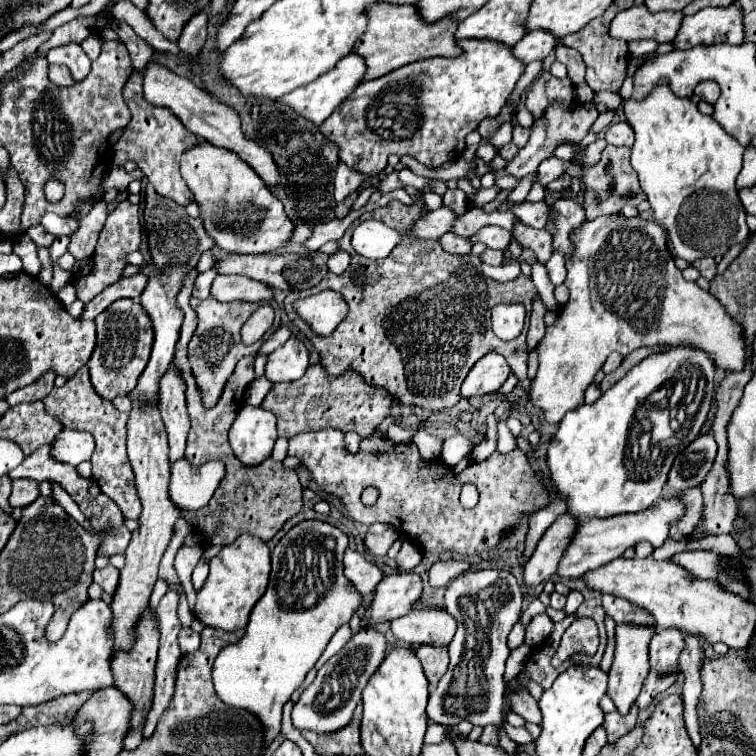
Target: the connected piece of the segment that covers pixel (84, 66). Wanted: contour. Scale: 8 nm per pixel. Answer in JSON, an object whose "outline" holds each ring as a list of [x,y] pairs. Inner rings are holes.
{"outline":[[[78,43],[54,47],[48,51],[46,59],[52,65],[66,65],[76,81],[82,81],[90,73],[90,59]]]}

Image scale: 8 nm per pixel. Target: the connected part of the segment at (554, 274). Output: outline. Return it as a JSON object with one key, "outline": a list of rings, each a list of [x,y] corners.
{"outline":[[[552,253],[550,261],[548,261],[546,265],[548,265],[548,277],[550,277],[550,281],[554,281],[554,285],[560,285],[560,283],[564,283],[564,279],[566,279],[564,257],[562,257],[560,253]]]}

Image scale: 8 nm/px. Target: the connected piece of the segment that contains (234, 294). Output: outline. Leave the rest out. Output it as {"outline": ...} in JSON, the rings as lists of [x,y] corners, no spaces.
{"outline":[[[218,275],[212,283],[210,295],[218,297],[218,301],[260,303],[274,299],[274,287],[240,275]]]}

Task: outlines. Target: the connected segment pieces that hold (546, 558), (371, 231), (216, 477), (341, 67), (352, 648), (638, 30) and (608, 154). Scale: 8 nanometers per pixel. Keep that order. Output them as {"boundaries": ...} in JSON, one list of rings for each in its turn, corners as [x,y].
{"boundaries":[[[[562,513],[544,533],[540,543],[536,545],[530,561],[524,567],[524,583],[536,587],[538,583],[546,583],[558,569],[558,561],[564,553],[572,535],[576,535],[576,519],[568,513]]],[[[364,221],[354,229],[352,247],[368,259],[382,259],[400,243],[400,233],[386,227],[382,221]]],[[[186,459],[172,465],[170,497],[182,509],[202,509],[212,499],[218,481],[224,477],[224,465],[218,461],[204,463],[200,467],[190,467]]],[[[350,53],[348,57],[344,57],[344,61],[336,63],[336,69],[332,69],[332,73],[324,73],[324,77],[318,77],[316,81],[304,85],[300,89],[294,89],[292,93],[284,95],[280,101],[286,103],[286,105],[290,105],[296,113],[304,115],[312,123],[320,125],[320,123],[324,123],[332,115],[332,111],[336,109],[336,105],[340,105],[362,83],[364,75],[366,75],[364,57],[358,57],[356,53]]],[[[360,627],[360,631],[350,637],[342,651],[338,651],[318,669],[314,683],[300,695],[298,703],[292,709],[294,727],[300,731],[307,729],[316,733],[328,733],[344,727],[352,719],[354,707],[360,701],[362,689],[366,687],[368,679],[378,671],[380,663],[384,661],[386,649],[388,641],[380,631],[376,631],[374,627]]],[[[646,5],[620,11],[610,23],[610,37],[622,41],[654,39],[658,43],[674,41],[682,25],[684,15],[680,11],[650,13]]],[[[606,145],[602,151],[602,157],[594,165],[584,165],[582,167],[582,183],[584,183],[584,211],[588,221],[602,217],[602,215],[612,215],[620,213],[624,205],[638,205],[644,201],[644,193],[638,185],[636,171],[630,165],[630,149],[628,147],[616,147],[616,145]]]]}

